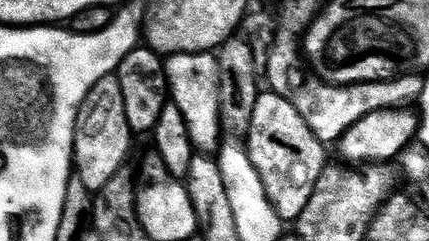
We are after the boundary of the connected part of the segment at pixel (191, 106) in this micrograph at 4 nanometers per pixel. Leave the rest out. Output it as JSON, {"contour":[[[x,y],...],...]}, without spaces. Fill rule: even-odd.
{"contour":[[[212,52],[179,54],[168,57],[164,61],[164,65],[172,103],[179,106],[179,110],[187,122],[187,130],[194,149],[201,154],[213,154],[213,151],[216,153],[222,147],[222,145],[220,146],[221,140],[223,141],[218,57]]]}

